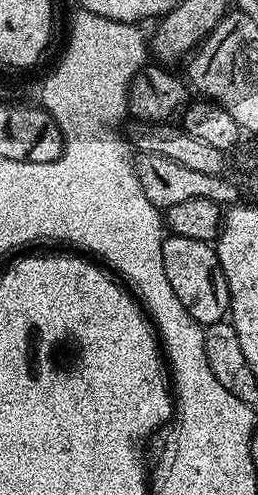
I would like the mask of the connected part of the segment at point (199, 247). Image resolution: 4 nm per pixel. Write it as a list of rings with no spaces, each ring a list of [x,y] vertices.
[[[165,235],[162,242],[162,266],[166,266],[166,279],[170,281],[174,294],[178,294],[182,306],[190,310],[190,318],[207,326],[223,321],[229,315],[232,303],[226,274],[222,274],[218,254],[209,241]]]

